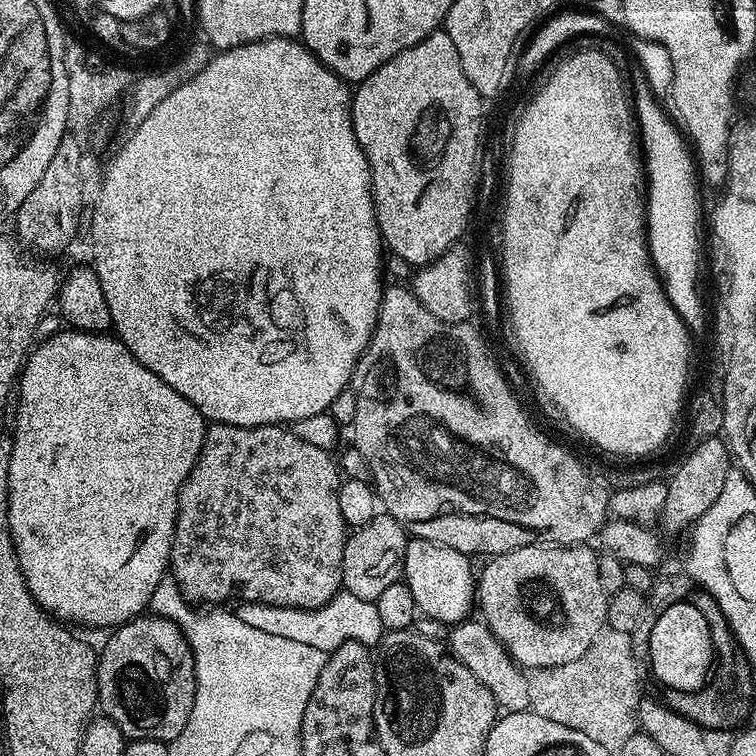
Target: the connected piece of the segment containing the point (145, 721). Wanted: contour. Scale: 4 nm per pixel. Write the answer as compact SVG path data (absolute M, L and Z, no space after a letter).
M141 614L121 624L120 627L115 629L109 636L112 637L105 642L104 649L102 647L99 649L96 662L96 694L103 715L113 720L116 725L120 727L122 734L128 740L162 740L171 742L174 738L178 738L178 734L182 734L182 726L186 726L186 722L190 718L190 710L194 706L194 694L196 693L194 654L190 650L188 639L184 637L184 631L182 631L173 620L169 620L166 616L159 614Z

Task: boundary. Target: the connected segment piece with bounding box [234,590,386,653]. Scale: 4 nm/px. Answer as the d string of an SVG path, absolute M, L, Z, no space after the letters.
M343 590L337 592L321 608L283 608L273 604L240 602L235 605L234 611L238 618L242 618L242 622L255 626L265 634L300 641L305 646L318 646L318 650L327 653L351 640L369 646L379 645L386 631L373 601L354 598L354 594Z

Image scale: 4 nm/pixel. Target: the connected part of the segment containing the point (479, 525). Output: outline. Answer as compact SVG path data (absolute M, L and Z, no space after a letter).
M440 512L440 514L434 514L434 516L426 518L426 520L416 520L416 522L404 520L402 522L402 518L397 518L396 521L402 525L405 532L413 537L438 542L442 546L450 546L450 550L463 552L469 558L476 556L491 558L500 556L504 552L509 552L515 548L532 544L528 540L530 524L500 518L498 512L494 512L494 514L490 514L490 512L466 512L461 516L455 516L453 512Z

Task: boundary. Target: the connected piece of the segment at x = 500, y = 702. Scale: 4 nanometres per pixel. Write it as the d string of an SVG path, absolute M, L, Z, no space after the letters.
M469 618L453 625L449 632L451 632L449 651L494 694L497 705L507 712L527 711L529 706L527 673L513 660L487 624L481 619Z

